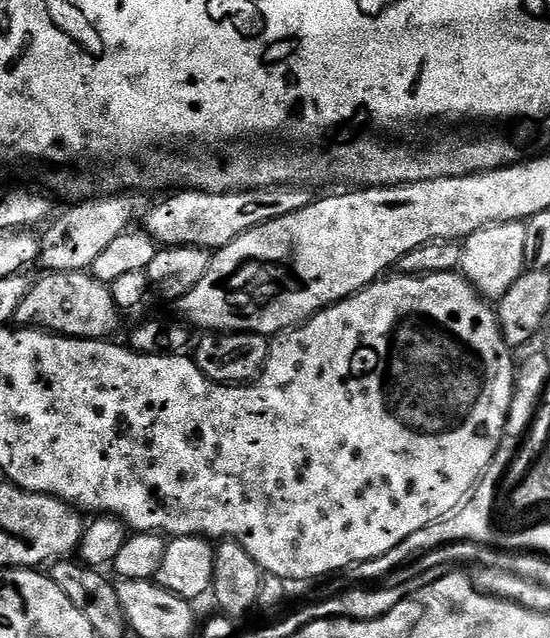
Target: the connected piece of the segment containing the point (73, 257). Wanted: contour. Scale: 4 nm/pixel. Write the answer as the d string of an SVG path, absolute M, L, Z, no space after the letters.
M110 193L105 197L90 197L79 202L82 203L79 207L64 212L62 216L59 214L45 228L47 231L42 239L40 256L40 267L43 267L41 270L46 273L90 271L96 257L100 257L100 253L104 253L104 249L108 249L108 245L112 245L112 241L116 241L116 237L127 234L145 215L148 200L142 195L145 194Z

